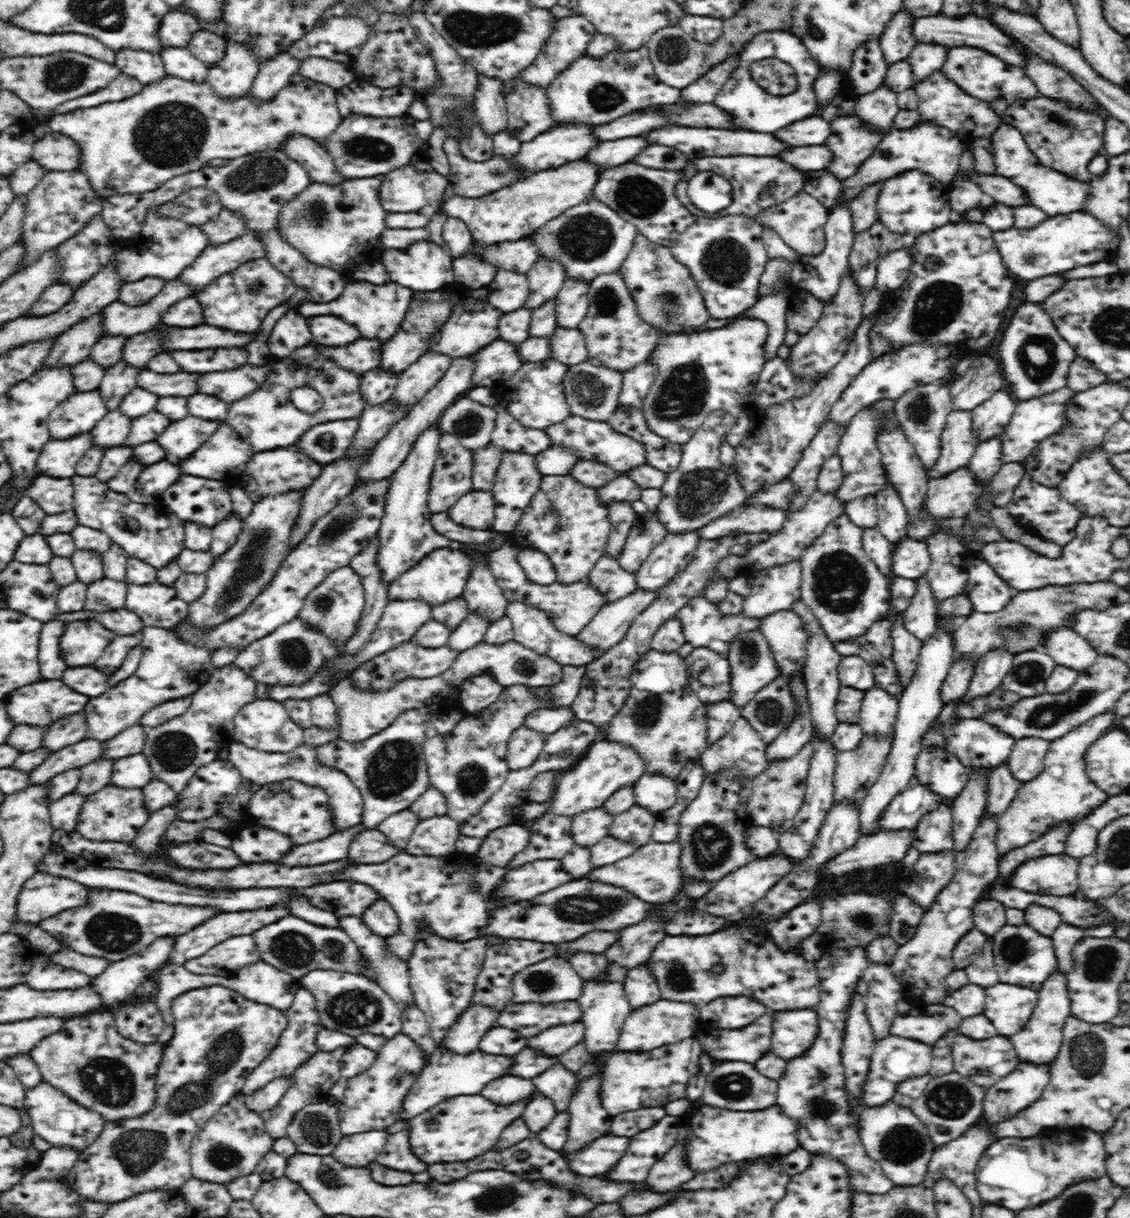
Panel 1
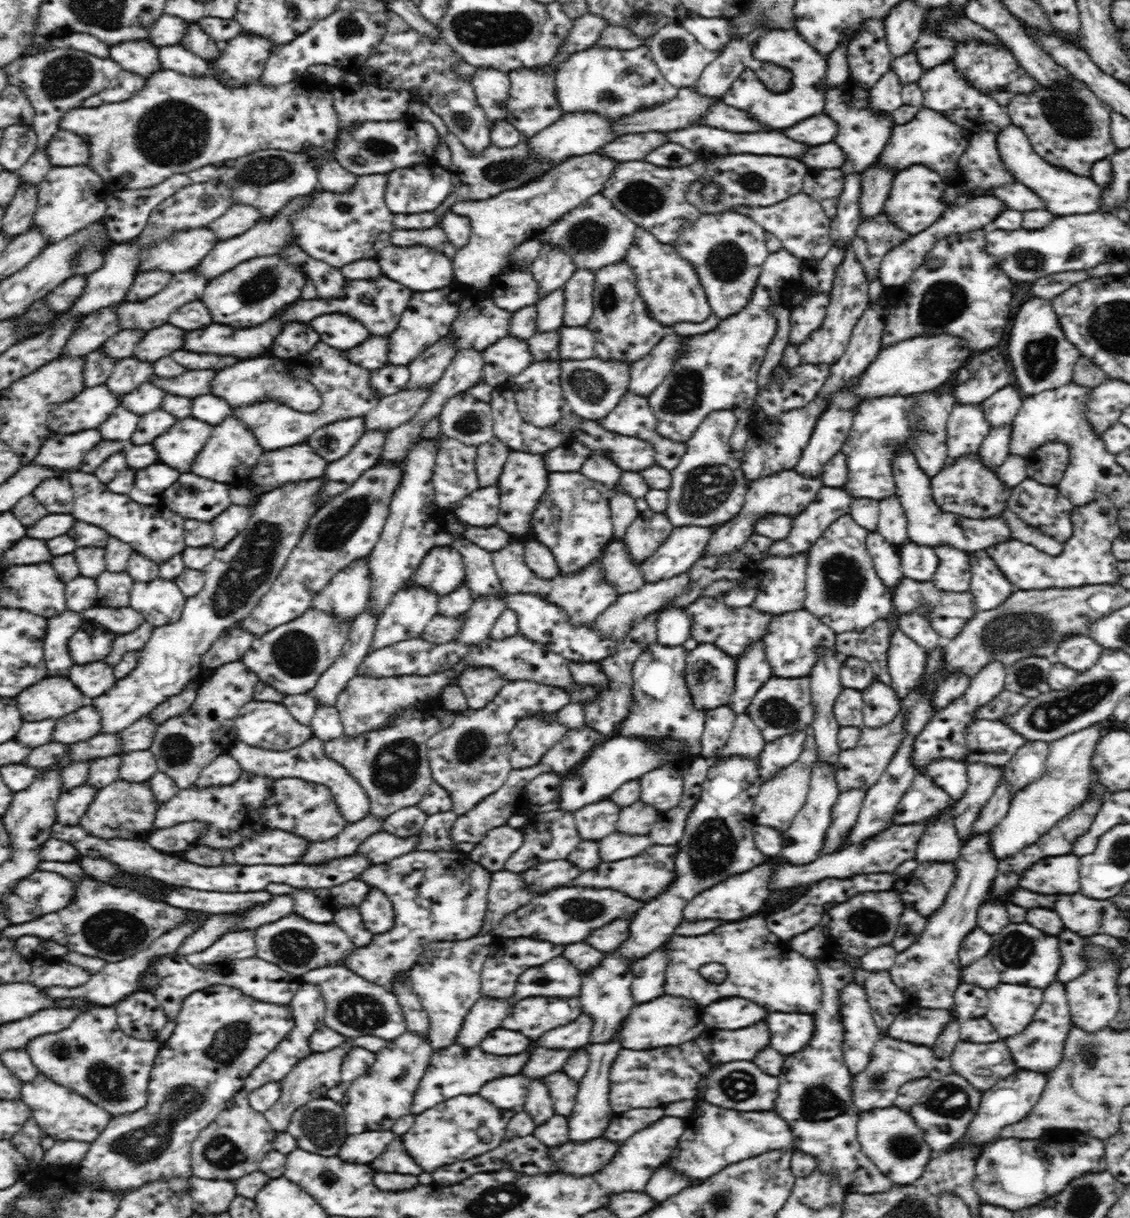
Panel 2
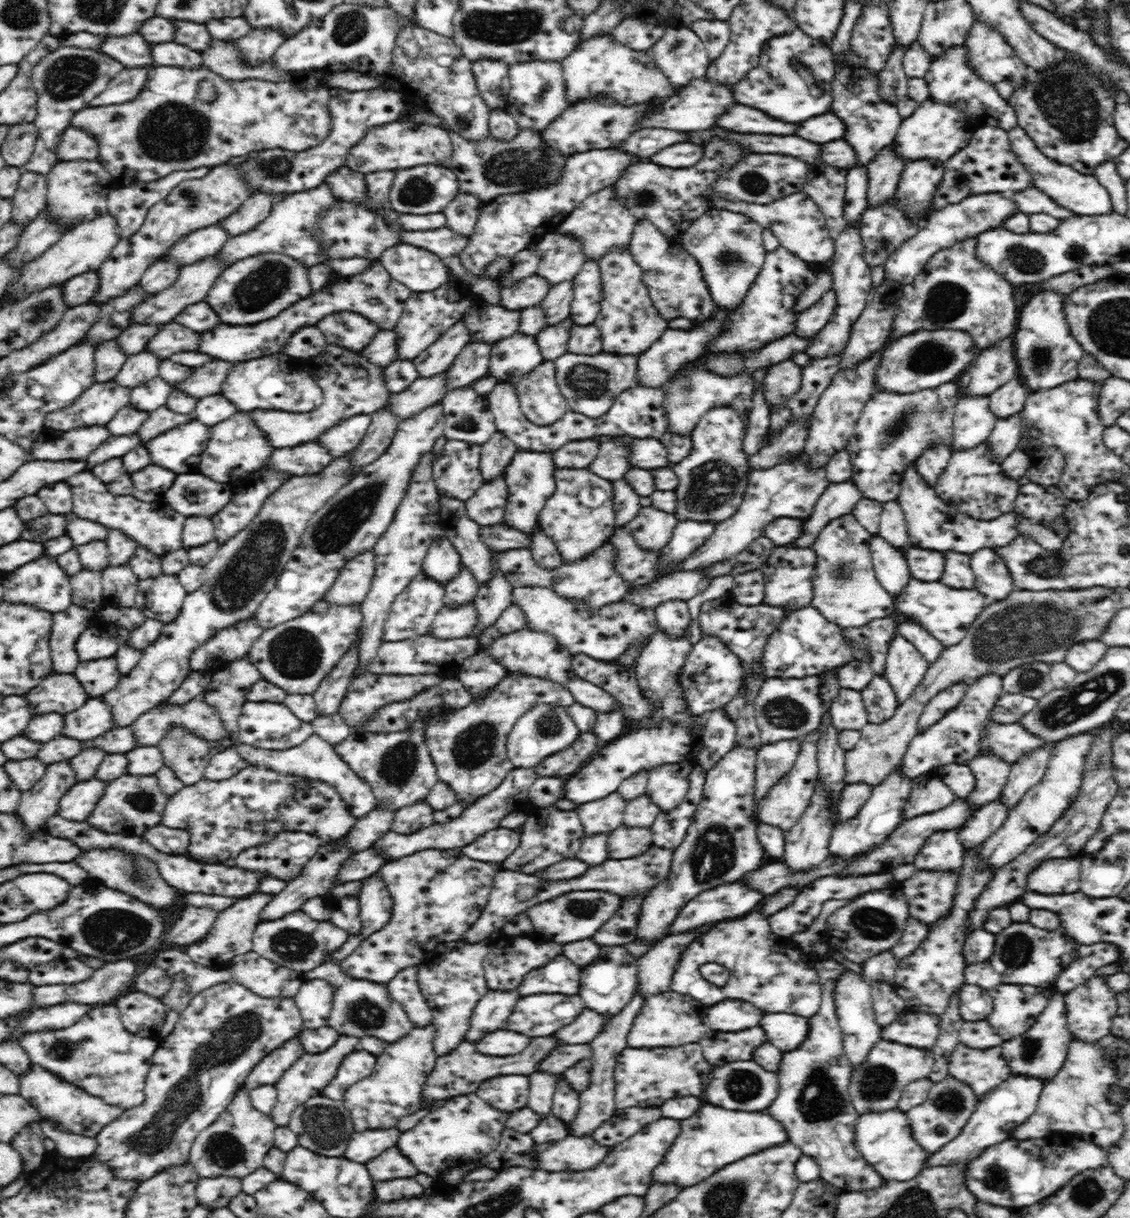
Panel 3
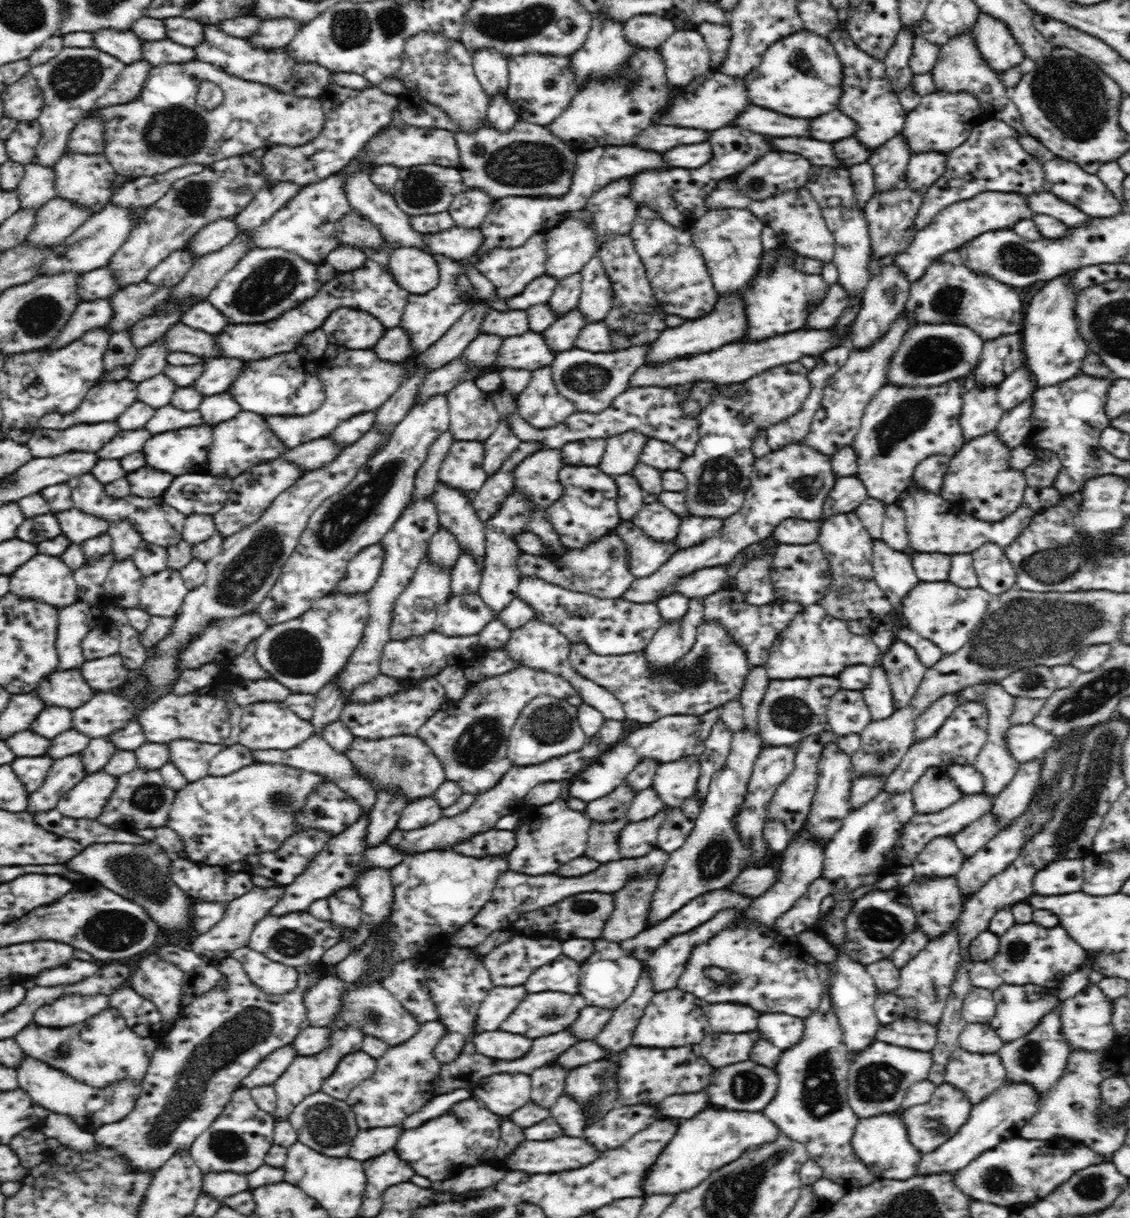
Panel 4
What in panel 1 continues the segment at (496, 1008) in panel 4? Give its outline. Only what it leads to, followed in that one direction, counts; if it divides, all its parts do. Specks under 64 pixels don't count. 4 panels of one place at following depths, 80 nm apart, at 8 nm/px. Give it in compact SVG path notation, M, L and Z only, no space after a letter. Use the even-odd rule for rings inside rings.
M483 1004L471 1005L464 1014L460 1014L460 1018L454 1021L440 1046L456 1054L470 1054L478 1050L480 1038L495 1026L495 1020L498 1018L500 1011L494 1011Z

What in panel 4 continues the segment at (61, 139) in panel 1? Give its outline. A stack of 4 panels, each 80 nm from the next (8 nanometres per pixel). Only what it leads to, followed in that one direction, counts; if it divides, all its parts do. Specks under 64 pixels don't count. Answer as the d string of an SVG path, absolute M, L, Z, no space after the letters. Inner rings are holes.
M90 113L69 134L65 153L100 154L106 146L103 131L103 120L97 114Z

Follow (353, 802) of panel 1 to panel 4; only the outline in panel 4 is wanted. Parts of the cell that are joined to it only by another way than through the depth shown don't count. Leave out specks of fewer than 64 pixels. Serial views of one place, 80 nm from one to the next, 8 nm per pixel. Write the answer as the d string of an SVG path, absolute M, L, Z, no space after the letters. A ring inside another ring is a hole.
M314 734L299 746L289 750L252 750L252 757L256 763L282 765L324 776L328 782L334 783L354 799L360 805L363 814L368 813L376 805L377 790L371 782L366 778L361 778L350 759L345 754L334 751L320 735Z

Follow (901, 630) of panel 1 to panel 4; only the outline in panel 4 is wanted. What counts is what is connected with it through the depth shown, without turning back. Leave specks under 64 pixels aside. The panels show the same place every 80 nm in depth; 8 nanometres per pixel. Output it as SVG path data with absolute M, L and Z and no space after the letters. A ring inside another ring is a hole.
M896 639L884 654L882 667L891 686L894 708L908 706L927 669L920 662L918 653L901 639Z

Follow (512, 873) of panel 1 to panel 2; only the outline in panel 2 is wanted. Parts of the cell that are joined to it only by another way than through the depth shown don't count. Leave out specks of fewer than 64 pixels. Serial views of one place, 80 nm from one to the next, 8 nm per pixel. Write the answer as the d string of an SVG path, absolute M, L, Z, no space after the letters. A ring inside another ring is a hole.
M550 860L550 862L536 864L534 868L524 870L520 876L530 886L530 890L548 892L552 888L564 886L564 884L574 880L580 874L580 869L568 864L566 860Z

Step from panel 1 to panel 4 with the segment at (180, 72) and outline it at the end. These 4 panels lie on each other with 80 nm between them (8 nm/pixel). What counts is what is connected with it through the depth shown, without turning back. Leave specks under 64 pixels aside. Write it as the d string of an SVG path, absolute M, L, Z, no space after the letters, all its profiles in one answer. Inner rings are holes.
M166 38L166 40L154 40L154 42L142 42L143 56L152 67L164 64L184 64L196 61L197 57L192 47L182 46Z

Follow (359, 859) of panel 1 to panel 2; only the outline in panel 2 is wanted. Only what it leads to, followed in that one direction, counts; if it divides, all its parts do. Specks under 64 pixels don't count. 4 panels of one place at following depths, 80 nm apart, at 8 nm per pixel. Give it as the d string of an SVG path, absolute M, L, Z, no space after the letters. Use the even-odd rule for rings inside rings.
M382 830L361 842L355 854L367 856L372 865L385 863L390 859L414 851L418 841L419 836L417 835L400 838Z

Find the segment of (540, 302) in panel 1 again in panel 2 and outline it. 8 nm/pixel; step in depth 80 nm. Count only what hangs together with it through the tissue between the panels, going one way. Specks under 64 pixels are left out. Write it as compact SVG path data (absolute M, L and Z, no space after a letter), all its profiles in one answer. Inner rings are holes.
M542 244L538 258L529 268L540 289L540 299L562 289L577 269L570 256L551 244Z

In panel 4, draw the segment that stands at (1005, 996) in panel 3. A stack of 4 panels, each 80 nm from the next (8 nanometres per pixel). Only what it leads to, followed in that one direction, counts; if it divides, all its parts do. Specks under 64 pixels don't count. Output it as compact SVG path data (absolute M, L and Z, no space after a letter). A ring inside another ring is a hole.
M1002 984L996 990L992 991L994 1000L996 1000L996 1014L990 1020L990 1026L998 1032L998 1036L1005 1043L1015 1041L1017 1038L1028 1034L1040 1019L1052 1010L1061 1005L1058 999L1055 987L1042 987L1034 984L1011 985Z

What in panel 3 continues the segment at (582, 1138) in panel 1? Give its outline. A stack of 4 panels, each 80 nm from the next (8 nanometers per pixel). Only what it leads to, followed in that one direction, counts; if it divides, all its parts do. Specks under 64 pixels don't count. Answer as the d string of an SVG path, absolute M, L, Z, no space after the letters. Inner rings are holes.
M637 992L632 996L632 1000L626 1004L623 1010L612 1019L605 1022L605 1026L600 1034L597 1034L596 1038L589 1043L592 1056L589 1061L592 1065L590 1073L589 1087L584 1089L584 1092L579 1094L579 1109L577 1117L574 1118L571 1127L569 1128L569 1134L572 1136L590 1137L590 1134L602 1122L606 1122L614 1114L615 1110L615 1080L614 1071L617 1065L617 1058L620 1056L622 1050L628 1047L627 1038L634 1018L640 1014L642 1005L646 998L643 998L641 994Z

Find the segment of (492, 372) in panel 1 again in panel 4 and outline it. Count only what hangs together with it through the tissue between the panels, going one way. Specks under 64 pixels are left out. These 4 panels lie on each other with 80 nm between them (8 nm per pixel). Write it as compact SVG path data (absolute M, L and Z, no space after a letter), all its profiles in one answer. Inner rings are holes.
M531 331L502 341L493 368L536 370L551 364L556 356L545 343L544 334Z

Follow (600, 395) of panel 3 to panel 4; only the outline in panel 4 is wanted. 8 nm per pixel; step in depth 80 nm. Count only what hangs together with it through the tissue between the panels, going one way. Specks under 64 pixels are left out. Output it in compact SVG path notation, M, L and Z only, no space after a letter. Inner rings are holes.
M652 342L630 346L626 350L589 351L570 348L559 352L550 364L552 379L558 393L565 397L577 411L598 414L608 409L612 402L629 388L632 374L645 364Z

